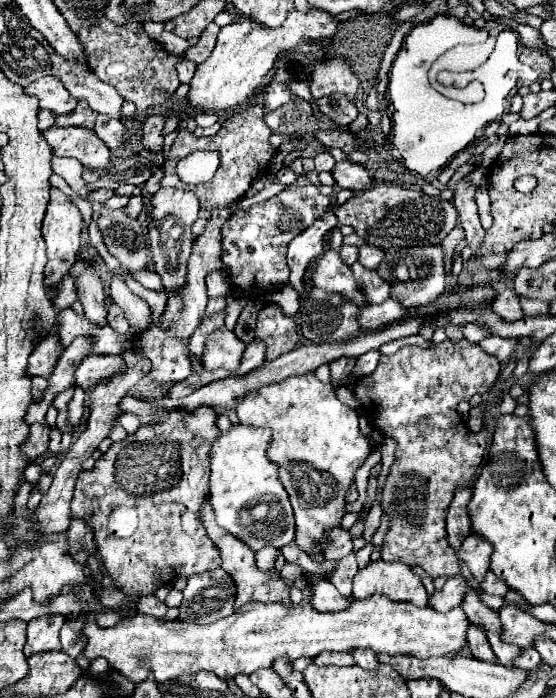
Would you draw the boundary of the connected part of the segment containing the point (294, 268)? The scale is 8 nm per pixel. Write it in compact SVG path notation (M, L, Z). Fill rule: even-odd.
M325 212L325 216L317 224L313 224L313 228L307 228L289 242L289 250L287 250L287 266L291 270L289 284L295 288L297 294L303 294L307 290L305 286L307 268L315 260L315 256L323 254L321 238L325 232L329 232L335 226L337 226L335 214Z

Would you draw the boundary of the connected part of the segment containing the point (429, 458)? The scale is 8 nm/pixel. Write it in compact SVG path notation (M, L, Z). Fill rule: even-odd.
M461 338L459 342L445 340L431 348L403 346L391 356L381 356L377 370L357 380L355 396L363 404L367 416L373 420L375 428L379 428L385 436L391 436L397 442L395 462L387 476L381 500L383 510L389 510L391 518L391 528L381 548L381 558L385 562L405 562L409 566L421 566L433 580L443 574L461 574L459 558L447 542L445 516L453 500L455 488L469 486L471 480L477 476L487 448L487 430L471 432L465 426L463 418L457 414L457 404L465 398L469 400L473 394L487 392L497 382L499 374L501 362L495 356L487 354L481 344Z

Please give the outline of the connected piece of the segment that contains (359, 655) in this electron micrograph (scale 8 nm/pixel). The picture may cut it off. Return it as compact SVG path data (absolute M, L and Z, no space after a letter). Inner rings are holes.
M361 650L361 652L351 652L355 656L355 664L365 668L365 670L375 670L379 666L377 654L373 650Z

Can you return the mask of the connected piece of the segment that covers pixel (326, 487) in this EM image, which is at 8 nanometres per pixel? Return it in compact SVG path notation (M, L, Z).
M313 372L303 376L289 376L281 382L267 384L259 390L249 392L243 402L237 406L239 422L245 426L269 428L273 432L273 440L269 444L269 460L279 464L281 482L289 494L291 506L295 510L295 542L297 546L311 554L313 548L321 548L323 536L331 528L341 528L341 520L347 514L347 492L355 482L355 472L371 454L371 442L357 424L357 412L349 406L341 404L337 396L333 396L333 386L323 384L315 378Z

